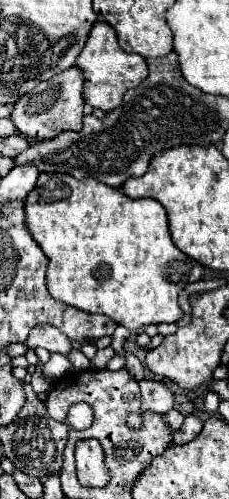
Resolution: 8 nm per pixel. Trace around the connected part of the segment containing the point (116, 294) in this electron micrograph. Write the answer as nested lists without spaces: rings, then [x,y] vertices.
[[[41,173],[37,179],[35,189],[27,195],[27,203],[25,203],[25,213],[27,213],[27,227],[31,229],[33,239],[39,243],[39,247],[43,249],[43,253],[47,253],[49,257],[49,267],[47,267],[47,289],[49,293],[67,303],[73,305],[77,309],[89,311],[89,313],[103,313],[107,317],[111,317],[115,323],[125,325],[131,331],[141,331],[141,327],[147,327],[151,323],[159,325],[159,323],[177,323],[183,317],[183,311],[177,303],[179,293],[193,281],[199,281],[203,277],[205,267],[199,265],[195,259],[189,259],[185,253],[181,253],[175,243],[171,241],[171,233],[169,233],[169,221],[165,215],[163,205],[159,205],[155,199],[129,199],[127,195],[123,195],[123,191],[115,189],[115,187],[107,187],[105,183],[99,183],[97,179],[83,179],[77,181],[75,177],[67,175],[67,173]]]

